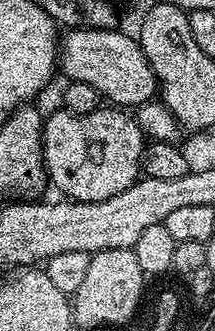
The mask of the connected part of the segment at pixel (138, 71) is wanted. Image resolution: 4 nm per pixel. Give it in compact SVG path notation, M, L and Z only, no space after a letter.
M80 27L67 30L60 39L60 71L71 83L92 85L98 96L122 109L136 109L141 103L155 98L158 91L158 79L152 73L152 65L148 65L148 57L144 57L144 49L133 34L125 35L122 29L109 31Z

